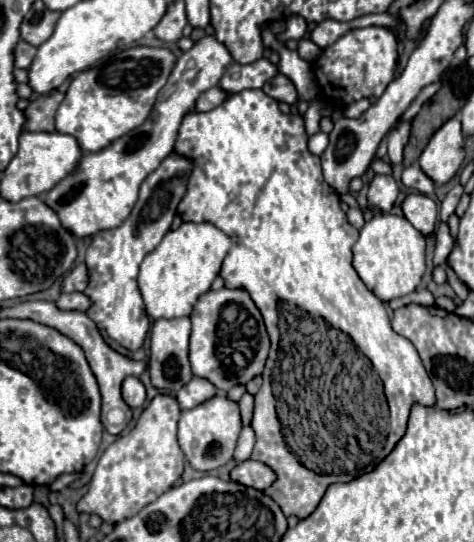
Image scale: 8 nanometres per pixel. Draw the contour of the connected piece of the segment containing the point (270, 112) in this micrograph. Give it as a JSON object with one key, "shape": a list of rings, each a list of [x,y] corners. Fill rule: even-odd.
{"shape":[[[244,89],[240,93],[234,93],[224,105],[218,105],[216,109],[212,109],[208,113],[188,111],[182,119],[180,133],[178,133],[178,139],[174,145],[174,153],[194,161],[194,169],[188,177],[186,195],[178,203],[176,213],[182,217],[182,221],[212,223],[220,231],[224,231],[230,239],[234,239],[236,245],[226,255],[226,259],[222,263],[222,271],[220,271],[220,275],[224,279],[224,287],[246,289],[250,293],[252,301],[256,303],[256,307],[262,313],[266,331],[268,331],[270,341],[272,341],[266,369],[262,373],[264,383],[262,383],[260,391],[254,395],[254,419],[252,419],[252,429],[256,433],[256,445],[252,451],[252,459],[266,463],[276,473],[276,481],[264,493],[280,505],[280,509],[286,517],[296,515],[298,519],[306,519],[318,507],[328,485],[348,483],[364,473],[370,473],[380,461],[386,459],[386,455],[394,449],[394,445],[406,433],[408,415],[416,403],[426,405],[426,407],[436,405],[432,381],[430,381],[414,345],[406,337],[392,331],[384,303],[374,293],[368,293],[366,285],[360,281],[360,277],[356,277],[356,271],[352,269],[352,245],[356,243],[358,229],[354,229],[348,223],[346,213],[340,209],[340,195],[322,179],[320,157],[316,157],[308,151],[308,135],[304,131],[304,121],[300,115],[284,115],[278,109],[278,101],[268,97],[262,89]],[[282,429],[292,429],[292,431],[288,431],[290,441],[284,439]]]}

